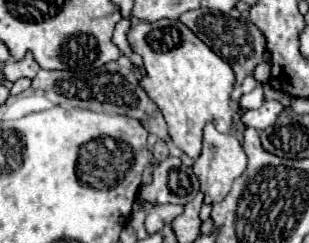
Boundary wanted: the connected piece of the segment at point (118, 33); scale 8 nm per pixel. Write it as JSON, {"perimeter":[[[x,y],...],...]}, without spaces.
{"perimeter":[[[122,17],[122,19],[115,26],[112,42],[119,48],[122,55],[125,55],[134,66],[139,68],[137,71],[138,76],[146,75],[146,72],[142,67],[142,58],[130,49],[127,40],[127,33],[130,29],[130,26],[130,20]]]}

